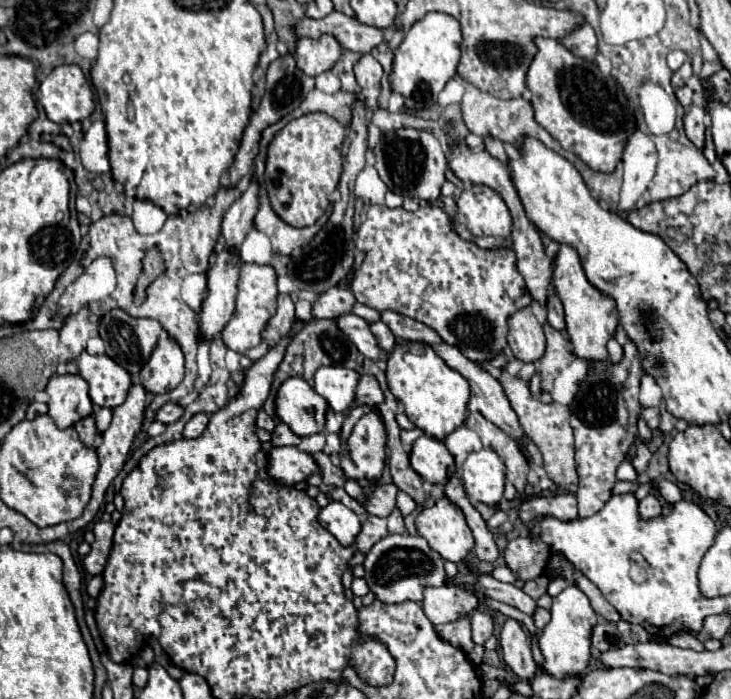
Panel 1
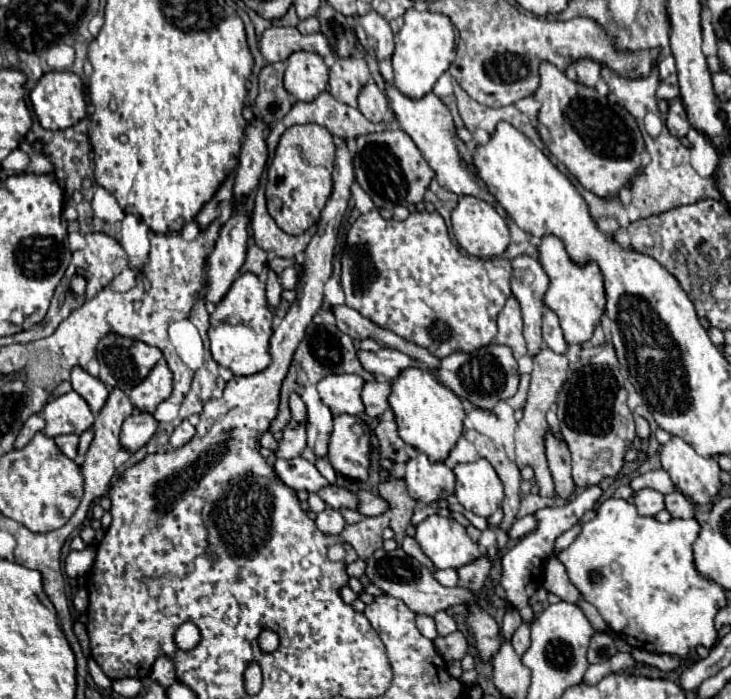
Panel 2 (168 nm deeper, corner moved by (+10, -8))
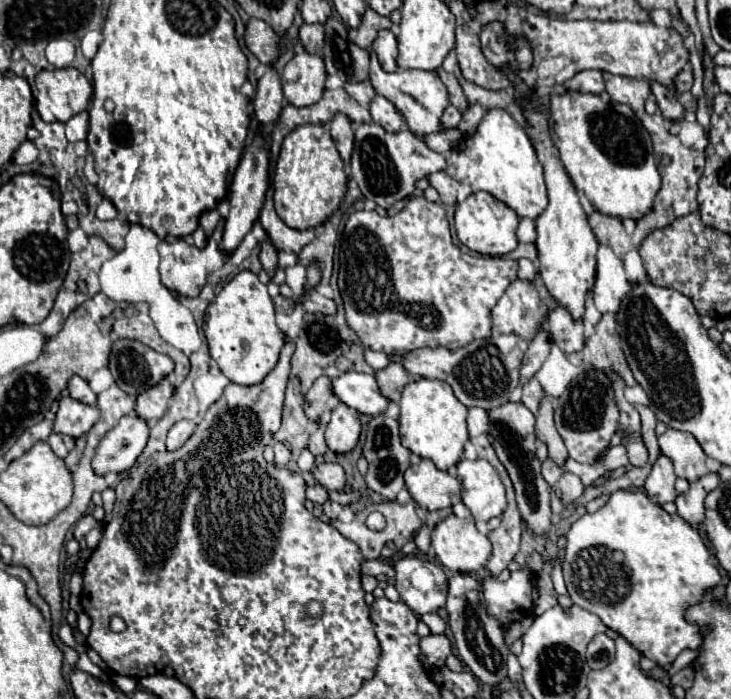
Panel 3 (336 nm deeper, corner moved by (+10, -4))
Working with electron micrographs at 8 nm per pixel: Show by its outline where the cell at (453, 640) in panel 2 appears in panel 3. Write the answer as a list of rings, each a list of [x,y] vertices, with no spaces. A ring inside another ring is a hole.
[[[429,634],[427,638],[421,640],[421,654],[419,654],[419,660],[423,662],[425,668],[437,668],[437,666],[443,666],[447,656],[451,654],[451,644],[447,640],[445,634],[441,636],[433,636]]]

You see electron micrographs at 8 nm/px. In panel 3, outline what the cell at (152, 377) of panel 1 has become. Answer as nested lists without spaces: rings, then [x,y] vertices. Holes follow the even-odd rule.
[[[165,378],[161,386],[153,386],[137,396],[137,406],[135,406],[137,416],[143,420],[159,420],[167,412],[171,396],[173,396],[173,386]]]

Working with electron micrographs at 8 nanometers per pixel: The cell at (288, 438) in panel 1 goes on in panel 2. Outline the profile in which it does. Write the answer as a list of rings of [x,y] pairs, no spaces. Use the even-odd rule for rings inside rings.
[[[289,424],[283,430],[283,438],[279,440],[279,446],[275,450],[275,456],[279,458],[295,458],[305,448],[305,426],[293,426]]]

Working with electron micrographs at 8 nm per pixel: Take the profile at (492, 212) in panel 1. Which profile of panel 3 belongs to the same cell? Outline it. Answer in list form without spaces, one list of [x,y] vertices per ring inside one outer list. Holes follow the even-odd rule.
[[[475,192],[465,202],[457,206],[455,212],[455,232],[461,244],[465,244],[469,250],[487,254],[487,256],[505,256],[517,248],[517,226],[521,218],[515,210],[511,210],[507,204],[491,196],[489,192]]]

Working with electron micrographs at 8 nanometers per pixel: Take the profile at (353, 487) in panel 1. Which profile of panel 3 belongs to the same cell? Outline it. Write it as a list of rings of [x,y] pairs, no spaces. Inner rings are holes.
[[[305,448],[305,450],[301,452],[301,456],[297,458],[297,466],[299,466],[301,472],[311,472],[313,466],[315,466],[315,456]]]

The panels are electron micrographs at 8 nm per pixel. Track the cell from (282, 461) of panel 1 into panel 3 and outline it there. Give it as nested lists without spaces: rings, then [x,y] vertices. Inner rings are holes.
[[[323,462],[323,464],[317,464],[315,470],[313,470],[313,478],[325,486],[327,490],[343,490],[345,484],[347,484],[347,476],[345,476],[345,470],[341,464],[337,462]]]

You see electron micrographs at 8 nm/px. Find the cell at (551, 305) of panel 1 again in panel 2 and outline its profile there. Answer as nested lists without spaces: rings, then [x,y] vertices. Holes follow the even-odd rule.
[[[551,310],[543,314],[543,340],[557,354],[563,354],[567,350],[567,342],[563,338],[559,320],[557,320],[555,312],[551,312]]]

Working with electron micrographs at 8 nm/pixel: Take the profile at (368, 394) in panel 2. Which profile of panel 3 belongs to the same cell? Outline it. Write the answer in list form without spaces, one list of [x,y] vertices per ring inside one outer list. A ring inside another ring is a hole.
[[[393,362],[391,366],[387,366],[385,370],[379,370],[375,374],[377,378],[377,384],[379,384],[379,390],[395,404],[399,404],[399,394],[403,392],[403,388],[413,382],[411,374],[403,368],[401,362]]]

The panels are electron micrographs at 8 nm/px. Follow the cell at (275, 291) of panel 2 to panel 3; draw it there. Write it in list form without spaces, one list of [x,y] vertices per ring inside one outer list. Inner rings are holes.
[[[265,238],[261,242],[261,254],[259,254],[259,260],[267,272],[267,276],[273,276],[273,270],[277,268],[277,248],[273,246],[273,242],[269,238]]]

